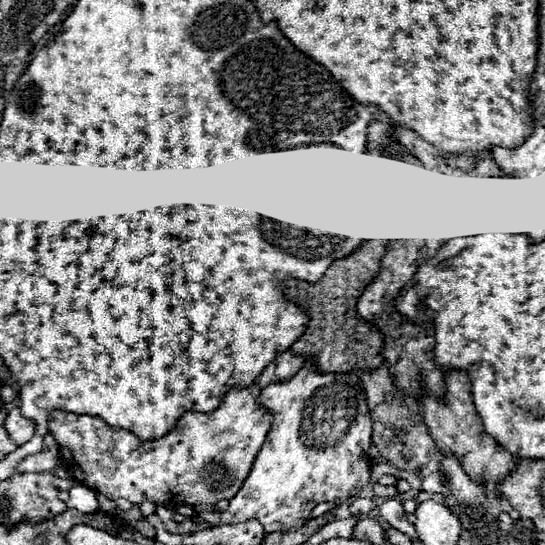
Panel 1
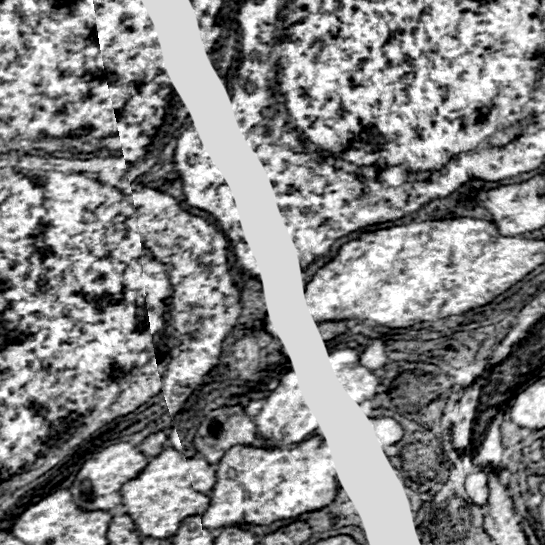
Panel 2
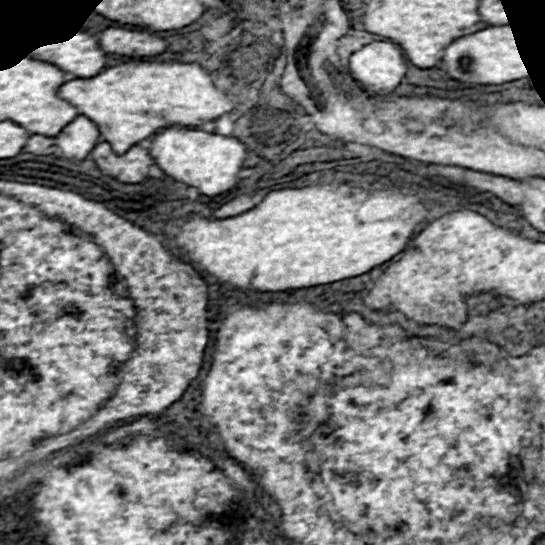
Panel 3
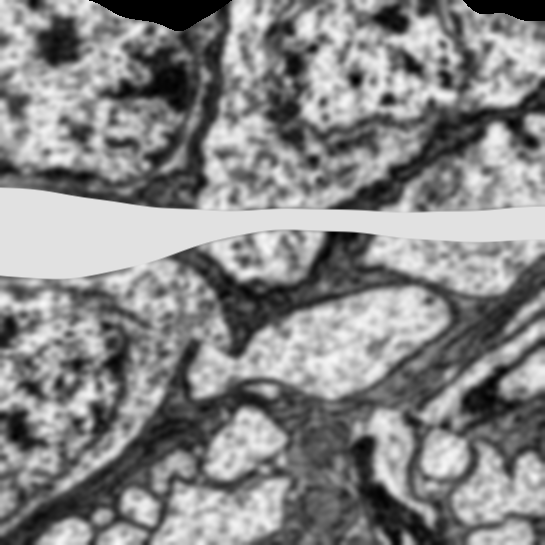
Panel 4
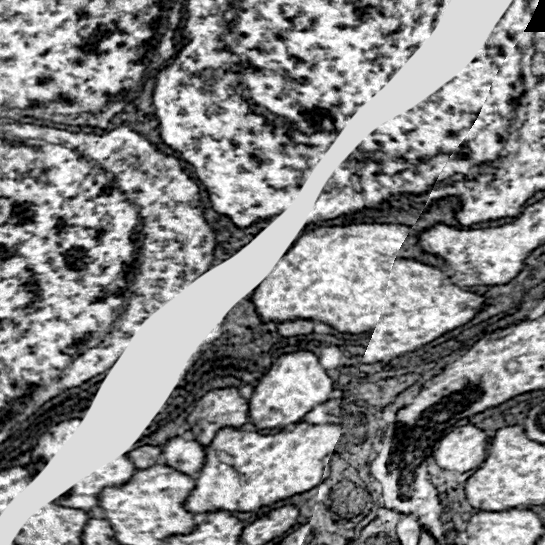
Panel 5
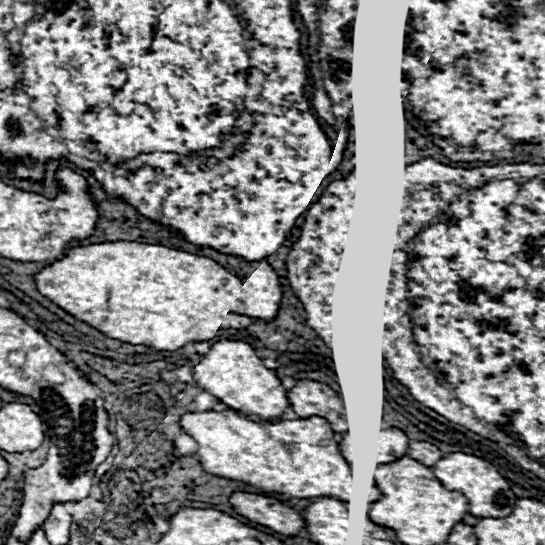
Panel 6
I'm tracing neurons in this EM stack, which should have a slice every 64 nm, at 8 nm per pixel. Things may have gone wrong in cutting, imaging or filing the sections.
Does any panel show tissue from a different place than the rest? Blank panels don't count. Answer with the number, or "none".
1

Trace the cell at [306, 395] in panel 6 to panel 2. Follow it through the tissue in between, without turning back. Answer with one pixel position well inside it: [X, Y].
[229, 427]

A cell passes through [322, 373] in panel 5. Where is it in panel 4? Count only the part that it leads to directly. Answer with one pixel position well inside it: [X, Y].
[252, 438]

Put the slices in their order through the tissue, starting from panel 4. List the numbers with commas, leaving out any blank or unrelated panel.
4, 3, 6, 5, 2

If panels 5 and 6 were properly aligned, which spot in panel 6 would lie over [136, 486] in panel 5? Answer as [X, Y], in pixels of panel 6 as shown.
[427, 485]

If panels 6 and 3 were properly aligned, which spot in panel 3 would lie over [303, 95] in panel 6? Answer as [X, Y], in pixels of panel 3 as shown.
[252, 476]

